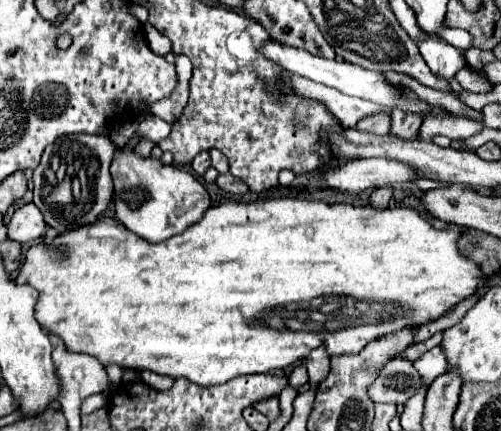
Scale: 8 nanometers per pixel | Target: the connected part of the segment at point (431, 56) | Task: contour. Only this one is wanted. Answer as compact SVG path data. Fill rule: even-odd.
M427 37L423 43L419 43L419 51L421 51L423 59L427 61L429 69L439 79L451 79L465 65L461 49L445 43L445 41L437 41L433 37Z

